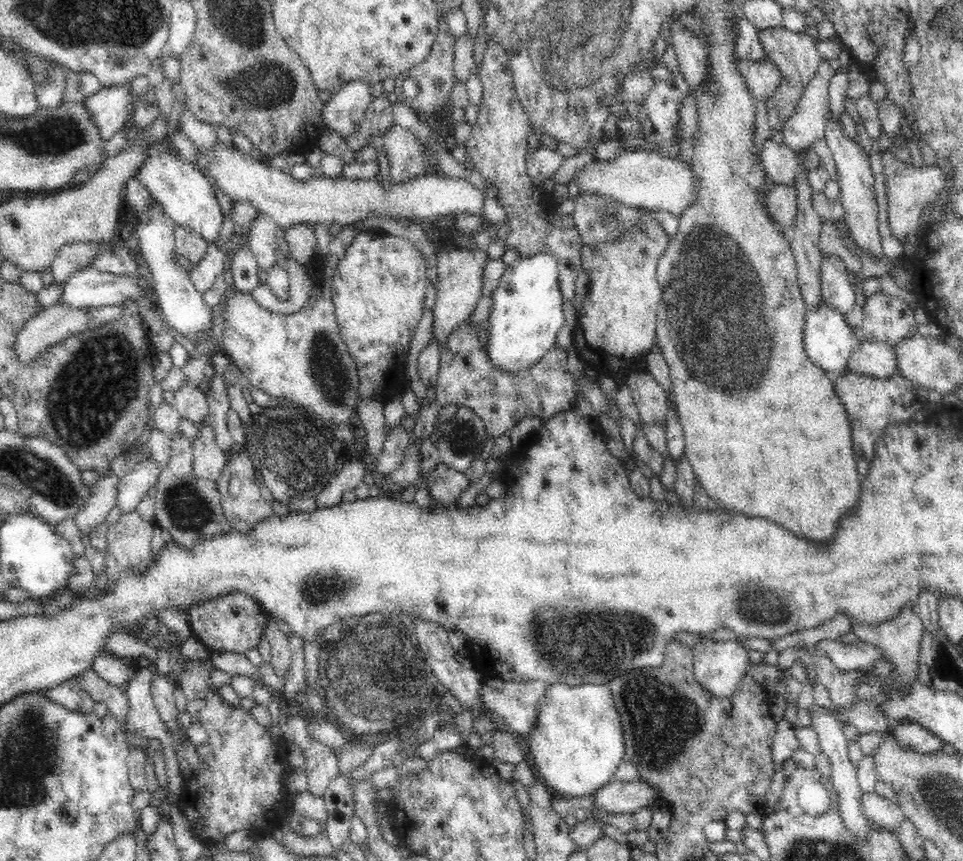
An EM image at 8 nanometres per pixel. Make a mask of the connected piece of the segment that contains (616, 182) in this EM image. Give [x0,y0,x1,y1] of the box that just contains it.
[574,149,696,216]

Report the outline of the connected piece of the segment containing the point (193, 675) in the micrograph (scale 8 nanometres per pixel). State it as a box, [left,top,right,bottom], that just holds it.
[177,655,292,845]

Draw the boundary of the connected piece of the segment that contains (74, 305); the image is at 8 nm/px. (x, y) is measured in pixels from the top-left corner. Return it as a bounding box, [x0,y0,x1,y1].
[54,267,153,310]

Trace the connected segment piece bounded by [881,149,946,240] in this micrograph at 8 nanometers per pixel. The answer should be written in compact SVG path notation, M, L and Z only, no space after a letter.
M888 149L882 151L884 162L884 184L887 201L887 213L891 233L896 239L915 234L918 228L918 217L922 216L922 208L928 202L936 202L946 186L946 173L938 165L914 166L900 161Z

